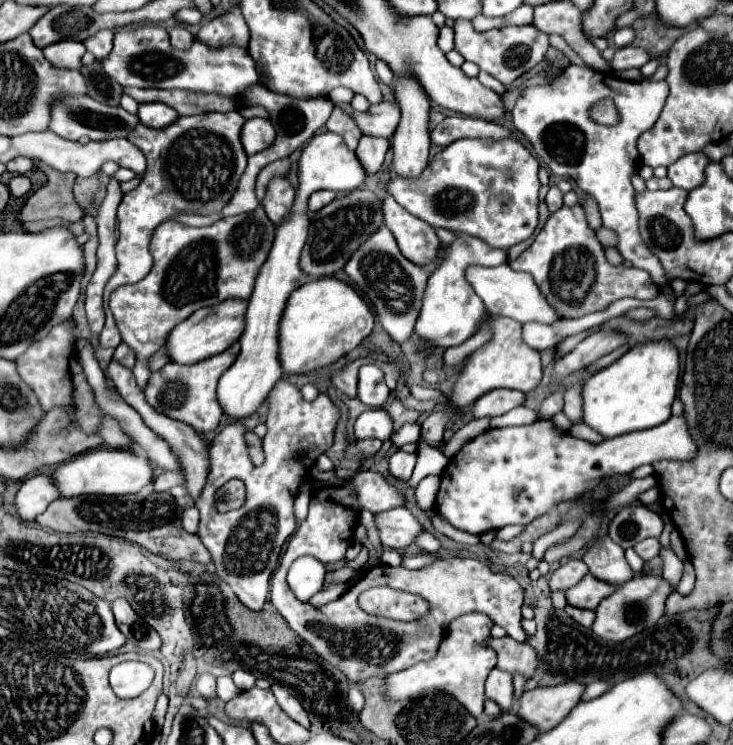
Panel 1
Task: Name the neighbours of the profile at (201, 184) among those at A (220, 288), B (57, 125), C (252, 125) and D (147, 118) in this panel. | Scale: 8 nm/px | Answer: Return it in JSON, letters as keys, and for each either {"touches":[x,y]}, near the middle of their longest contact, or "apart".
{"A":{"touches":[149,270]},"B":{"touches":[133,130]},"C":{"touches":[240,139]},"D":{"touches":[157,128]}}

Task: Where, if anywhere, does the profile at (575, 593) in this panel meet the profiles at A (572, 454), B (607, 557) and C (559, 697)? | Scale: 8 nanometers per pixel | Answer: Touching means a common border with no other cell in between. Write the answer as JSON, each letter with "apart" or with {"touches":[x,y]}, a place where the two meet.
{"A":"apart","B":{"touches":[601,580]},"C":"apart"}

